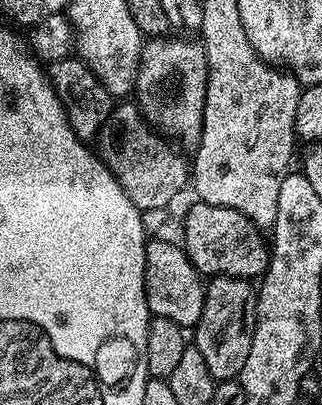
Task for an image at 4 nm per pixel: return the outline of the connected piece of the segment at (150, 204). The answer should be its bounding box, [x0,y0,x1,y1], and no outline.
[98,101,190,213]

